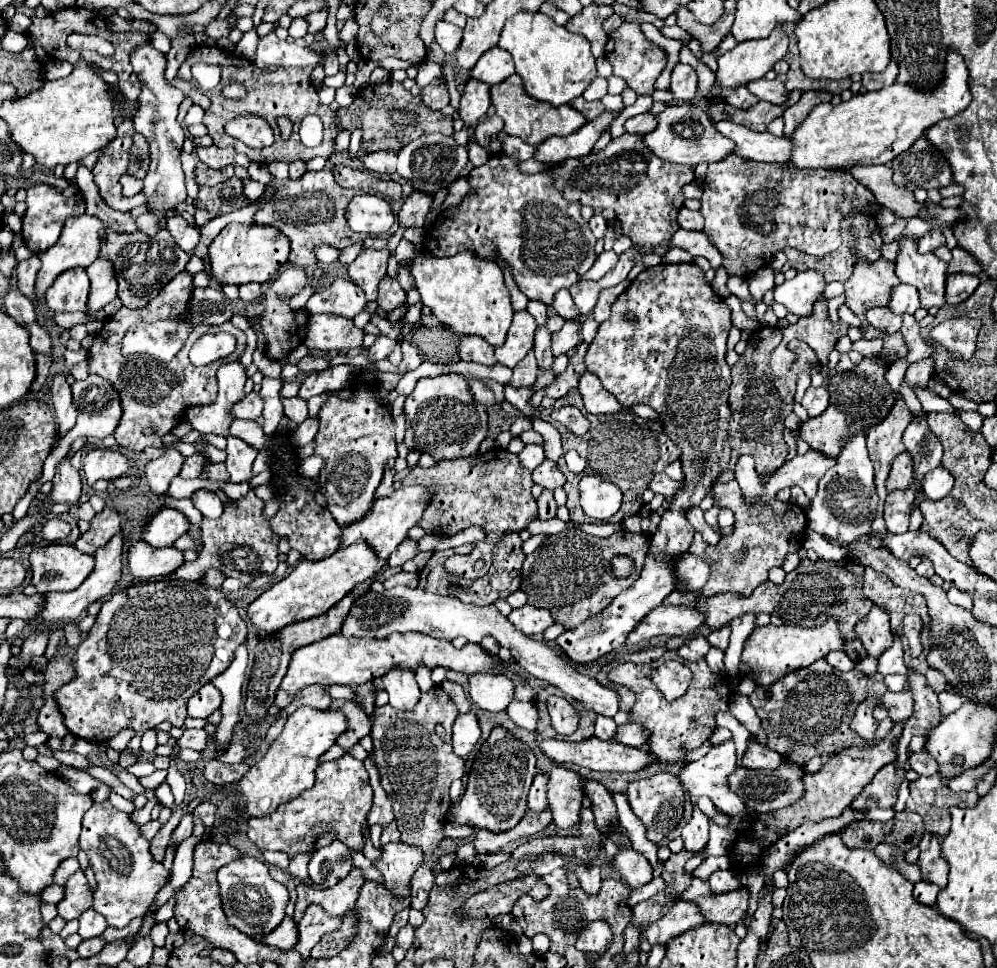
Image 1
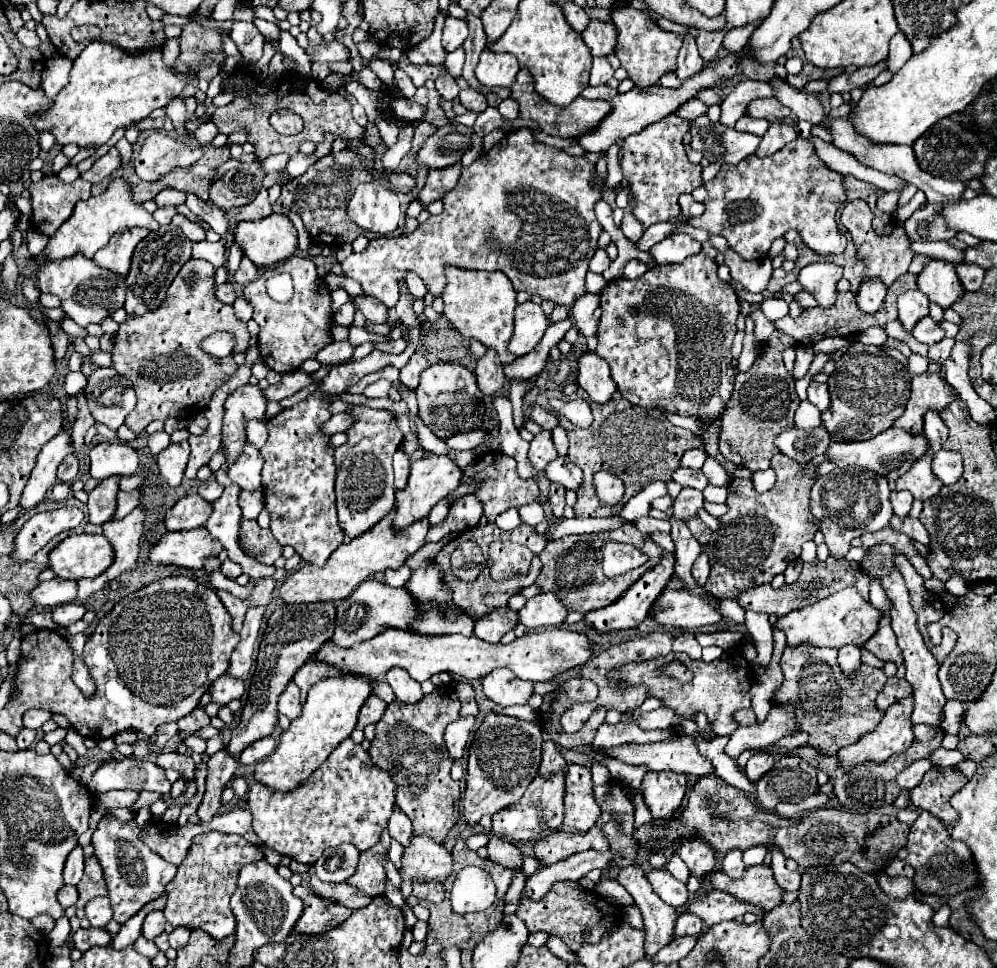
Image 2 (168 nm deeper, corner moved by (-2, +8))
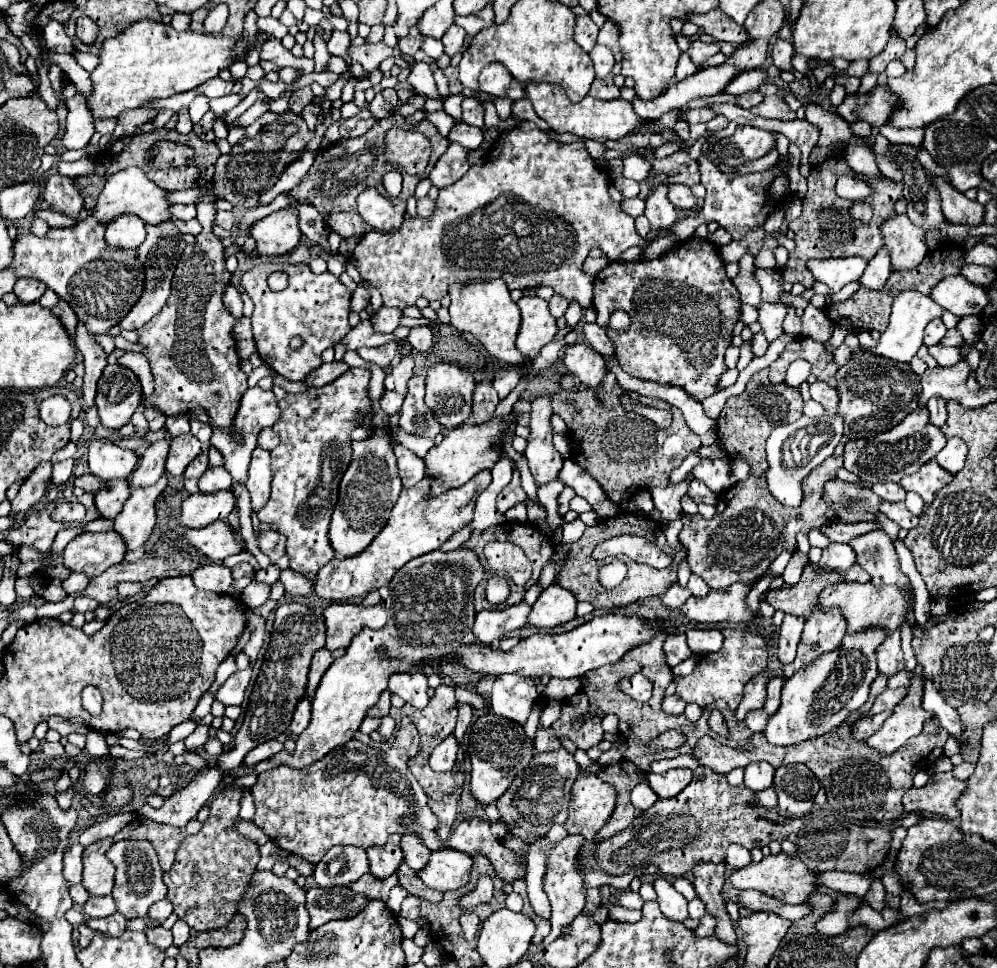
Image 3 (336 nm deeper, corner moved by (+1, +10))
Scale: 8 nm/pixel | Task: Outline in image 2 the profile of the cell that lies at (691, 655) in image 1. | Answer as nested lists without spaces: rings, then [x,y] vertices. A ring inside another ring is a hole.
[[[683,632],[677,638],[673,638],[673,652],[685,652],[693,660],[701,658],[701,646],[699,646],[695,634],[691,634],[691,632]]]

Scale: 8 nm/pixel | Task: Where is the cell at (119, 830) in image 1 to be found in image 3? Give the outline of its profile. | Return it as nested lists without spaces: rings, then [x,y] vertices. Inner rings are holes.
[[[122,840],[116,842],[106,854],[116,866],[116,886],[112,896],[116,900],[118,912],[126,918],[146,918],[148,908],[166,896],[166,884],[162,882],[162,868],[158,864],[154,846],[150,842]]]

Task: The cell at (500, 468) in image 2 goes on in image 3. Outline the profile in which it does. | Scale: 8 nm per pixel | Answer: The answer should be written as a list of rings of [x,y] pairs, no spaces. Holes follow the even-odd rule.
[[[514,470],[512,482],[500,492],[496,508],[498,508],[498,512],[504,514],[506,510],[510,510],[512,506],[516,506],[518,502],[524,502],[524,500],[526,500],[526,492],[524,492],[522,486],[520,486],[520,474],[518,474],[518,470]]]

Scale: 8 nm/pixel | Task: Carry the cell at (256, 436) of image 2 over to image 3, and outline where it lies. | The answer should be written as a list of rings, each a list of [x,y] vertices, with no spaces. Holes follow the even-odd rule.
[[[264,428],[264,430],[260,432],[260,436],[258,436],[258,446],[260,446],[260,448],[272,450],[272,448],[276,448],[278,444],[280,444],[280,438],[276,436],[276,432],[274,432],[272,428]]]

